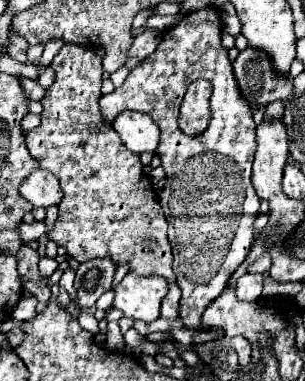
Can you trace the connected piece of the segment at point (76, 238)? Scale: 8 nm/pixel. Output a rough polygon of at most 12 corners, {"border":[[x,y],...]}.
{"border":[[66,45],[30,155],[62,181],[50,239],[174,283],[168,221]]}

